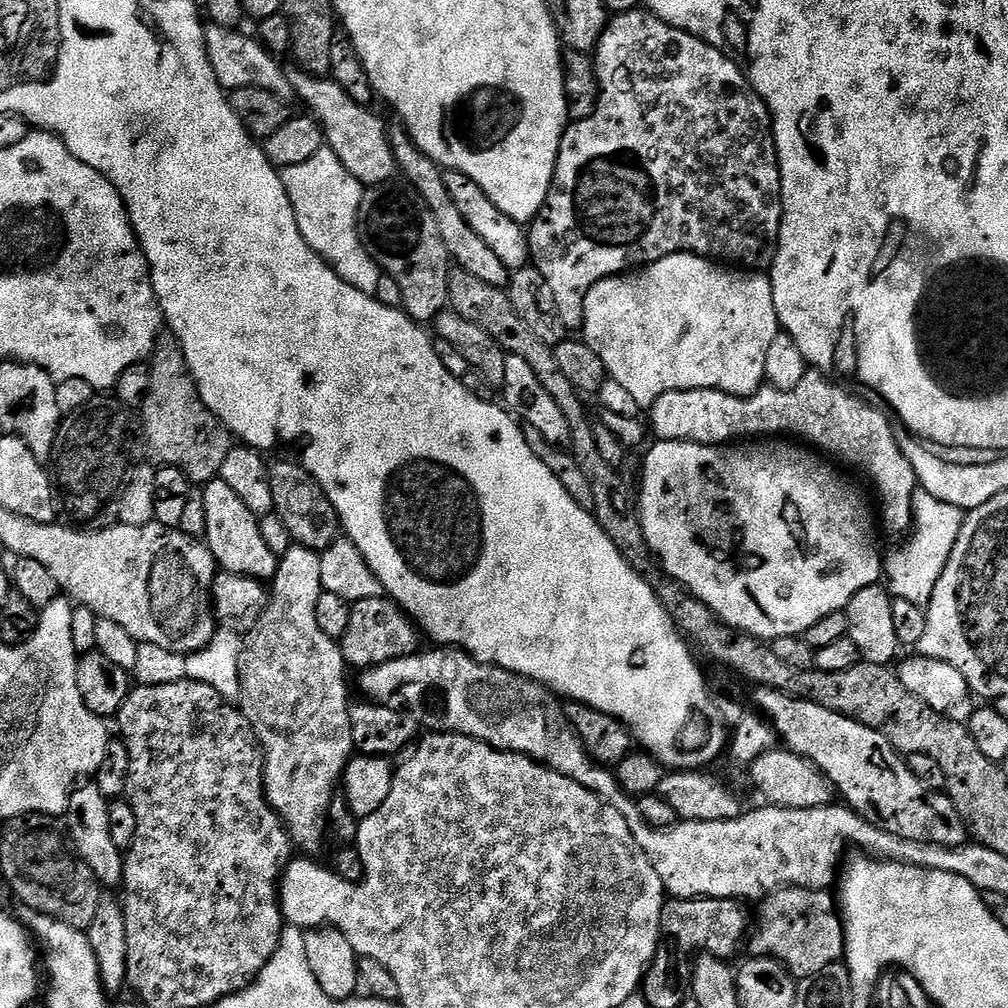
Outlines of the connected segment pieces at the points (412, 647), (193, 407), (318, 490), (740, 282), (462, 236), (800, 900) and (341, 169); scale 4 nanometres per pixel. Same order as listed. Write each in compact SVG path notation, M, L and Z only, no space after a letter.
M382 595L378 598L362 598L362 602L352 605L346 634L338 643L345 665L349 669L363 670L380 666L382 662L394 662L394 658L415 656L421 647L420 640L421 633L412 617L402 611L395 600Z
M171 334L161 335L152 350L150 390L142 405L143 412L142 440L157 465L182 470L196 486L219 477L222 462L226 462L226 454L234 446L234 437L202 402L184 352Z
M280 460L269 467L268 477L270 490L274 493L272 511L282 518L282 522L286 522L286 530L290 530L295 543L321 553L338 539L342 532L338 514L325 498L322 486L318 486L315 478L304 469L303 463L291 464L288 460Z
M693 252L670 254L653 264L625 272L619 276L608 276L595 284L586 294L582 313L582 339L588 344L598 358L602 358L602 366L606 366L610 379L618 382L623 389L631 393L634 402L641 406L651 406L662 394L670 394L674 390L698 390L713 388L731 396L749 396L765 387L764 371L766 370L766 354L770 350L770 342L782 331L780 319L774 310L774 290L771 279L760 270L741 270L736 266L725 266L706 256L695 256Z
M389 127L388 141L394 150L394 162L399 175L405 176L401 177L411 187L415 188L416 193L426 202L430 214L434 214L434 222L438 226L438 235L442 237L442 242L446 246L451 263L457 268L466 270L466 274L474 274L474 278L479 278L481 282L486 282L489 286L507 289L510 269L492 253L490 246L486 246L486 242L482 242L482 237L466 223L466 218L462 218L462 213L454 207L450 194L446 194L444 172L440 165L433 162L413 142L412 137L408 135L403 127Z
M780 888L759 901L758 908L760 913L754 916L754 931L750 936L752 956L769 956L779 960L797 978L818 974L822 966L844 960L844 922L831 891Z
M327 146L298 166L279 169L279 174L290 197L290 206L294 206L294 218L298 218L302 238L306 238L308 245L332 267L342 282L354 286L354 290L374 294L382 273L362 246L358 234L358 206L364 197L365 185L360 184L346 166L342 166L338 154Z

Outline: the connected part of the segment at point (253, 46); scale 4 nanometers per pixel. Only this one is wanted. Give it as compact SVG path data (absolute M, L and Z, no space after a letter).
M209 23L205 27L204 45L210 58L210 66L214 66L214 78L218 78L221 88L225 90L261 88L270 90L270 94L286 102L291 101L294 93L286 68L280 65L281 61L277 57L265 50L259 39L249 36L243 36L236 28L224 28L221 24Z

